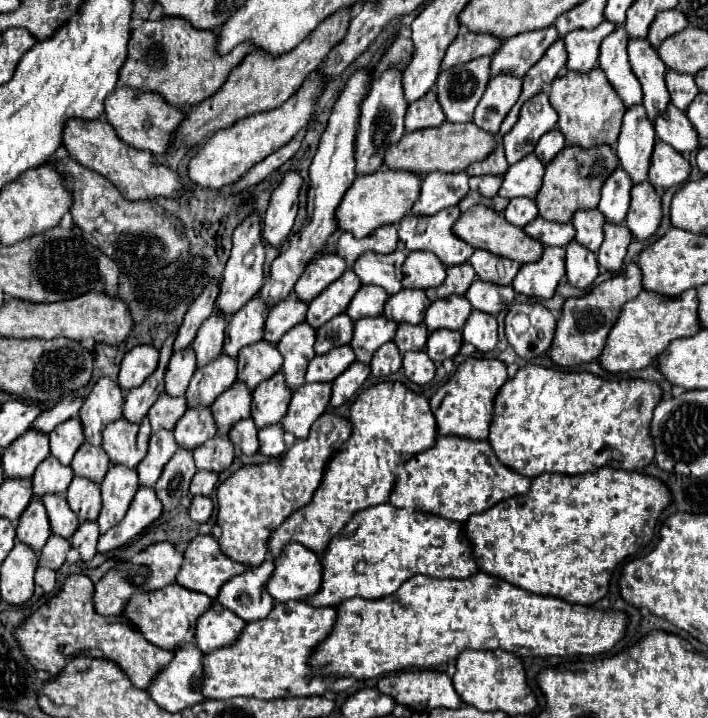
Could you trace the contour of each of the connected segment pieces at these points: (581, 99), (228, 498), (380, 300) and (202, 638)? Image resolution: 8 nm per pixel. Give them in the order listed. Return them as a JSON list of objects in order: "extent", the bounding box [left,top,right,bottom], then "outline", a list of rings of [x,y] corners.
[{"extent":[550,68,626,148],"outline":[[[592,68],[590,72],[568,70],[564,76],[556,78],[550,90],[550,104],[558,112],[558,128],[564,134],[566,144],[580,148],[616,144],[626,106],[600,68]]]},{"extent":[218,414,350,566],"outline":[[[322,414],[314,428],[310,428],[310,436],[304,440],[296,440],[290,450],[284,452],[278,460],[268,460],[262,464],[246,464],[238,472],[234,472],[228,480],[218,486],[218,518],[222,534],[218,538],[220,552],[224,552],[230,560],[258,566],[266,558],[266,544],[270,532],[278,528],[290,512],[306,506],[310,502],[314,490],[322,482],[322,474],[328,458],[332,458],[342,444],[350,436],[350,422],[340,418],[338,414]]]},{"extent":[346,284,388,322],"outline":[[[362,284],[356,296],[352,298],[346,314],[356,322],[366,316],[380,316],[384,310],[384,304],[388,300],[388,294],[384,288],[374,284]]]},{"extent":[196,600,244,652],"outline":[[[214,600],[212,606],[196,620],[196,646],[202,652],[212,652],[232,644],[244,624],[244,620],[238,620],[238,616]]]}]

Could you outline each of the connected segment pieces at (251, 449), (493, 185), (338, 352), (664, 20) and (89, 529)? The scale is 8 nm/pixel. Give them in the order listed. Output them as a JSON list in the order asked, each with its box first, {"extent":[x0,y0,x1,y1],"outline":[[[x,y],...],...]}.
[{"extent":[228,418,258,456],"outline":[[[246,418],[246,420],[238,420],[236,424],[232,424],[232,428],[228,432],[228,438],[240,448],[242,454],[252,456],[252,454],[258,452],[256,432],[258,432],[258,428],[254,426],[254,420]]]},{"extent":[470,174,504,198],"outline":[[[490,174],[490,176],[474,176],[474,178],[470,178],[470,190],[476,190],[476,192],[492,198],[492,196],[496,196],[496,192],[500,188],[502,178],[504,178],[502,174],[496,174],[496,176],[494,174]]]},{"extent":[306,346,356,382],"outline":[[[338,346],[332,352],[316,354],[306,370],[306,382],[332,382],[356,360],[352,346]]]},{"extent":[648,8,688,48],"outline":[[[672,8],[668,12],[660,12],[656,16],[656,20],[650,24],[648,40],[654,48],[658,48],[658,44],[662,40],[666,40],[668,36],[684,30],[686,26],[688,26],[688,20],[686,20],[686,16],[682,16],[682,12],[678,8]]]},{"extent":[72,522,98,560],"outline":[[[82,522],[72,536],[72,546],[80,552],[82,560],[92,560],[96,556],[96,544],[98,544],[98,524],[96,522]]]}]

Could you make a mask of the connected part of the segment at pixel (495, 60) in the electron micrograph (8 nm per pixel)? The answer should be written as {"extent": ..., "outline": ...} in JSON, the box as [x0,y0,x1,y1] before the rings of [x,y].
{"extent":[492,26,558,78],"outline":[[[554,26],[522,32],[504,40],[498,52],[494,52],[492,56],[492,76],[512,74],[522,78],[556,40],[558,32]]]}

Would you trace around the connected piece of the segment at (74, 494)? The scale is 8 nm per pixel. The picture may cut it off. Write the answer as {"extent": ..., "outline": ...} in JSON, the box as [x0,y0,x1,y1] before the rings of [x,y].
{"extent":[66,476,102,520],"outline":[[[76,476],[66,492],[70,508],[78,514],[80,520],[96,520],[102,508],[100,500],[100,484]]]}

